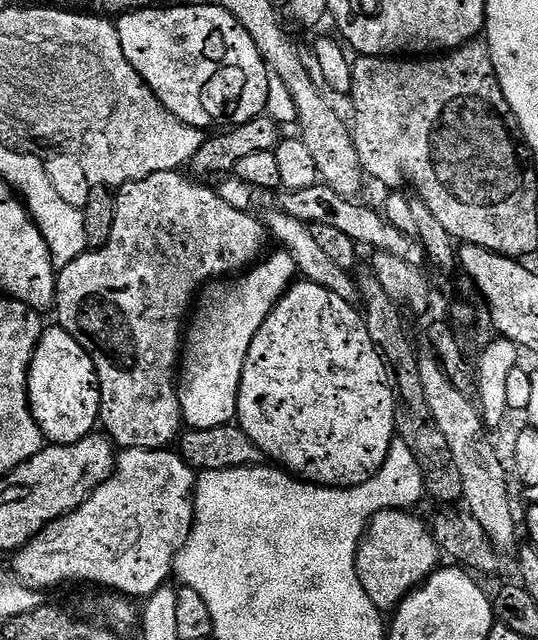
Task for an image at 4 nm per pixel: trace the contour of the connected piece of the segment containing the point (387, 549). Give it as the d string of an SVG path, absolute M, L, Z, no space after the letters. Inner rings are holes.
M384 509L379 515L373 515L360 540L360 554L358 566L360 580L371 599L379 600L380 578L392 579L392 587L399 593L407 592L415 588L418 581L423 581L437 570L442 552L436 540L432 538L431 530L423 523L415 519L412 513L404 509Z

